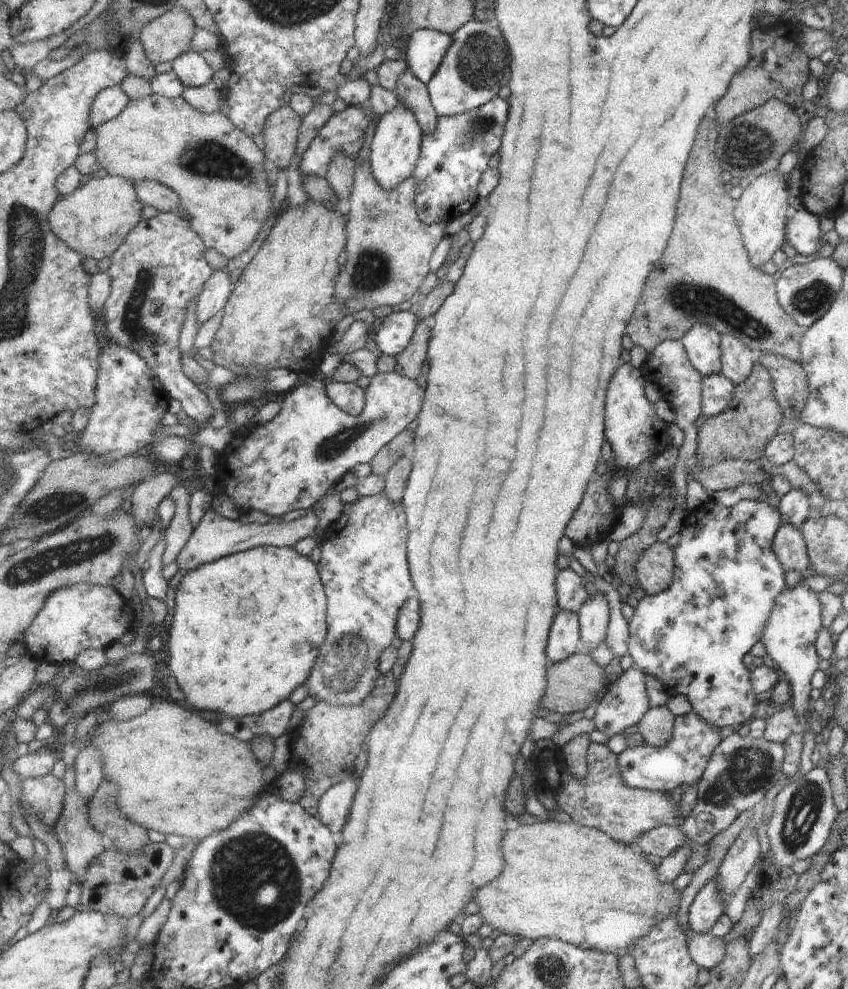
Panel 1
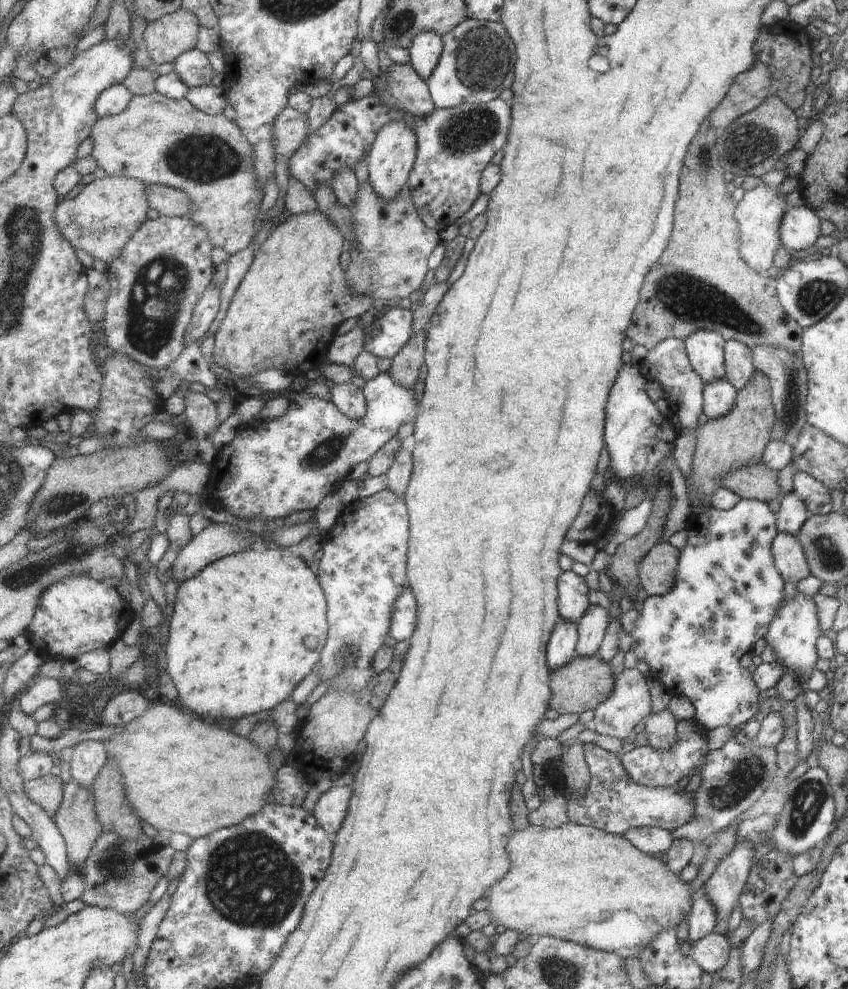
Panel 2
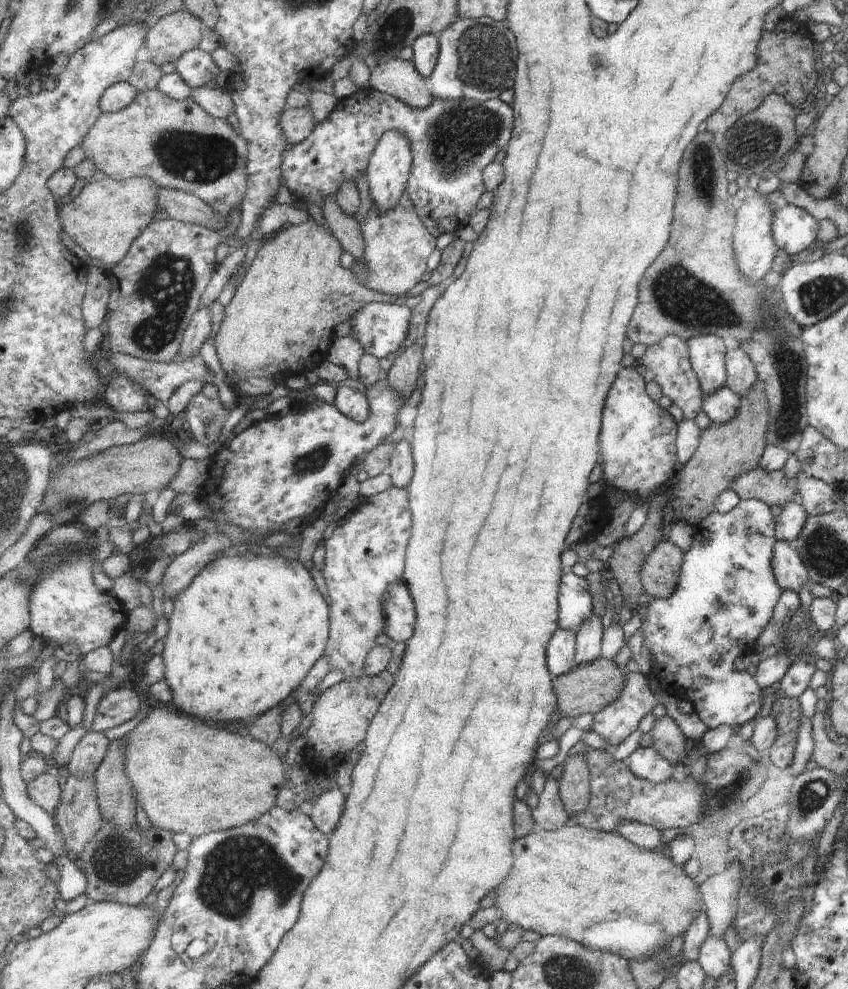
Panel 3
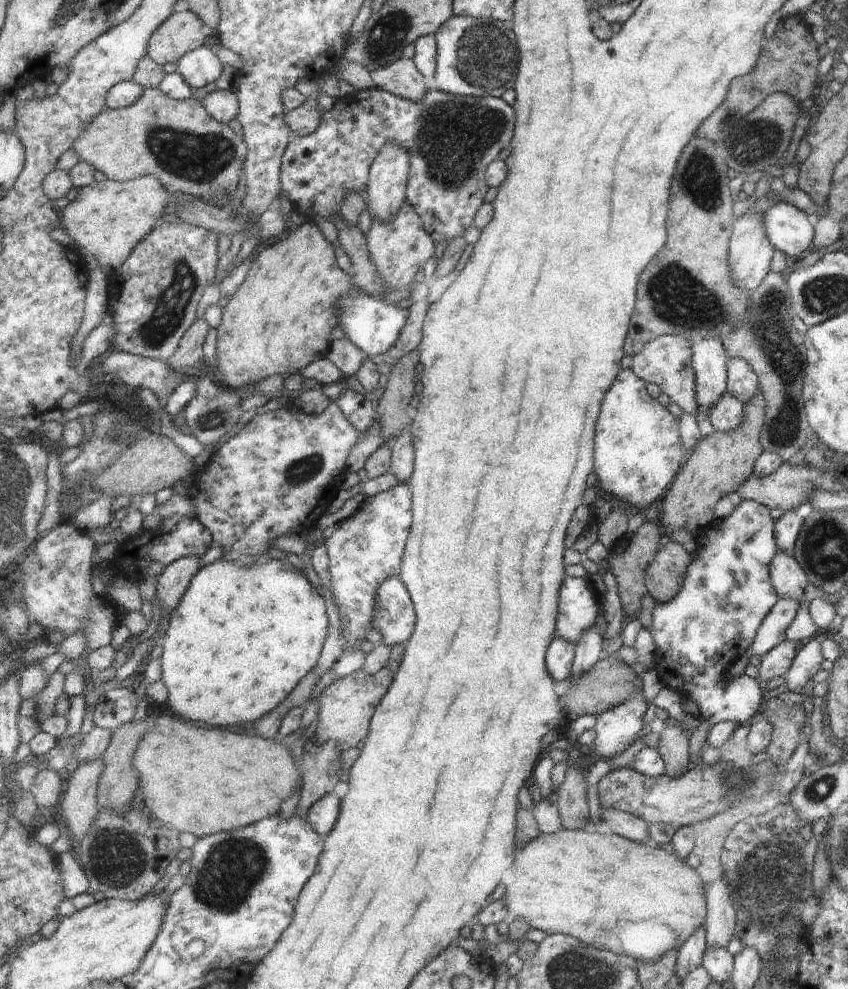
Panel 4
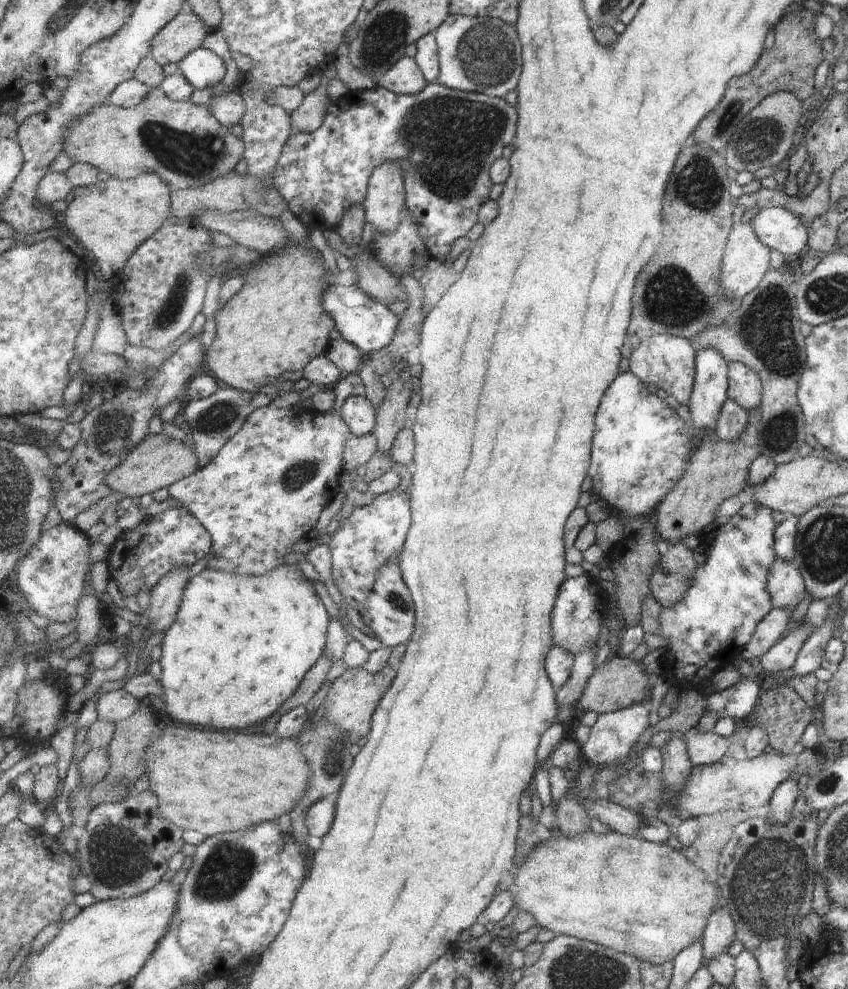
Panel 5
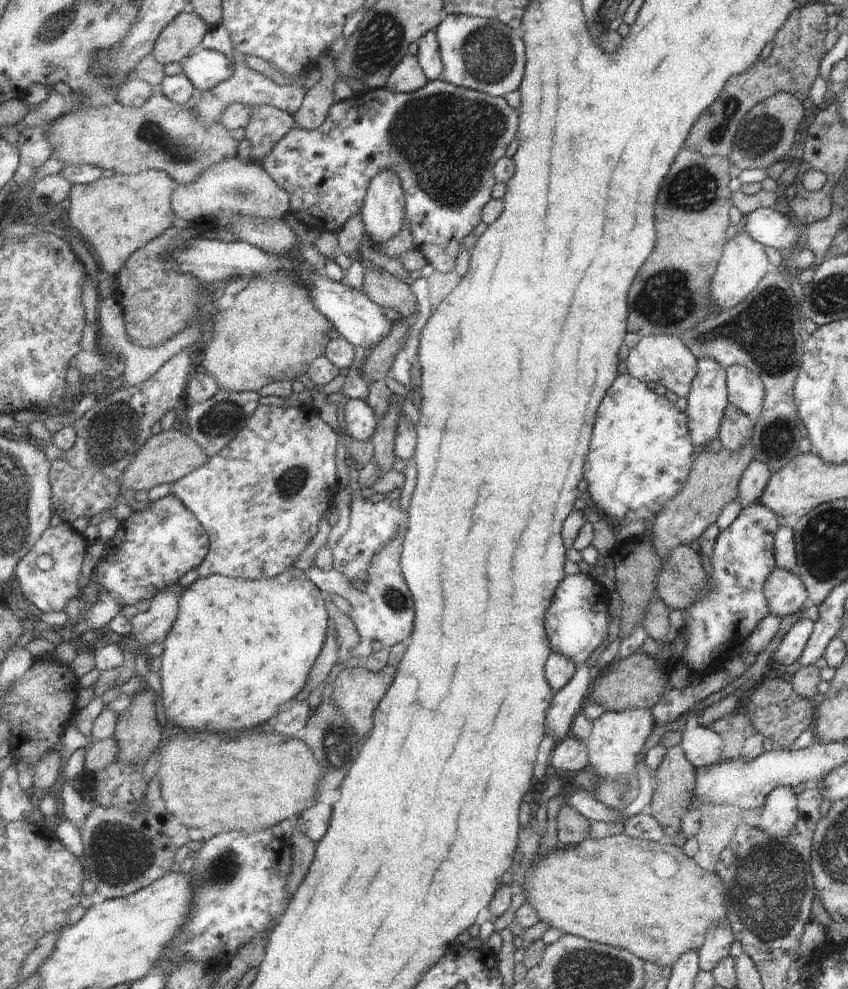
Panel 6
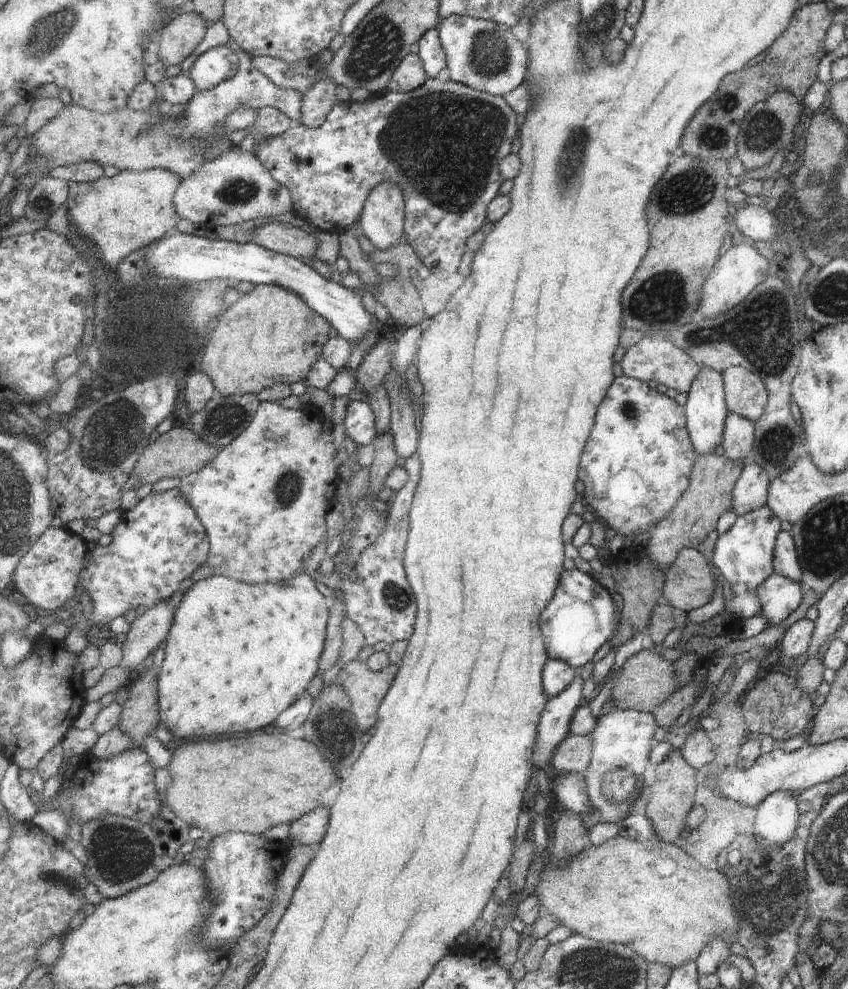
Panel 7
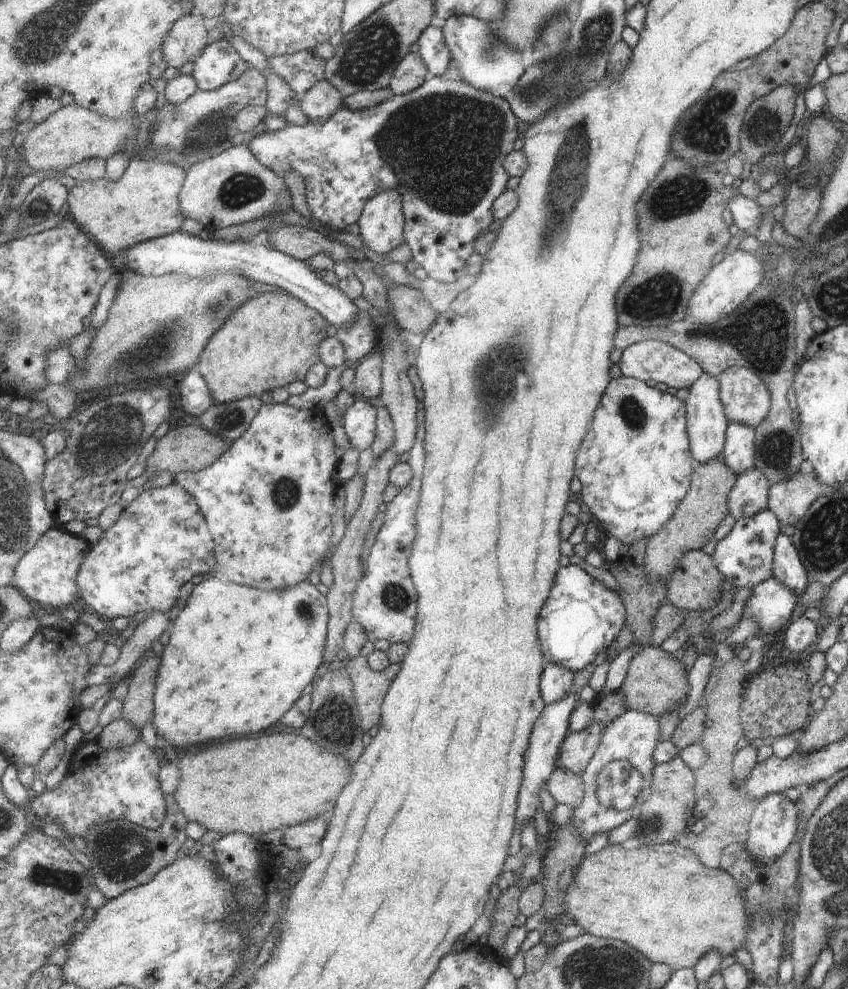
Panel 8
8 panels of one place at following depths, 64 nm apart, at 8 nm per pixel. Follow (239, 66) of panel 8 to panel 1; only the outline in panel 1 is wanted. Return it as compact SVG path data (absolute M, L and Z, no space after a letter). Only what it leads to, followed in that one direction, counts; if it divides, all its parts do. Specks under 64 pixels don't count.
M189 51L176 58L172 65L186 87L212 86L213 67L200 52Z

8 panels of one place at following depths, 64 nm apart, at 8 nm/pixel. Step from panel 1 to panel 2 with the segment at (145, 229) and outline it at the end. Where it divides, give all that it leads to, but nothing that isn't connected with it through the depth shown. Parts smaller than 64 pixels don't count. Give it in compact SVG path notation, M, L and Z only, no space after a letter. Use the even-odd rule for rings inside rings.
M160 215L159 218L154 220L147 220L143 227L133 235L133 238L129 241L127 247L124 248L124 252L119 259L114 260L111 264L108 264L107 272L111 272L112 276L115 276L115 282L113 284L113 293L106 304L106 317L103 322L103 342L108 345L115 353L121 355L127 355L131 359L136 360L141 365L147 367L155 367L156 369L168 367L173 364L181 356L183 348L185 348L184 338L187 335L188 326L192 322L193 313L196 311L196 306L200 303L204 294L212 284L212 275L215 274L217 264L212 260L212 250L215 248L212 244L212 240L208 235L207 229L200 226L191 218L185 217L168 217L167 215ZM182 383L178 391L181 389L186 392L186 418L194 431L198 450L202 454L201 459L208 464L209 468L213 468L213 462L221 452L212 441L217 428L221 426L216 402L205 393L196 393L186 383Z

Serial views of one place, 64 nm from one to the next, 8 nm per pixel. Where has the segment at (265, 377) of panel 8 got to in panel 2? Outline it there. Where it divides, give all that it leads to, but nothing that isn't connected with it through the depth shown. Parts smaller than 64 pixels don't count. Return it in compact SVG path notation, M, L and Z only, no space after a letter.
M320 210L313 213L309 212L291 215L289 218L282 220L281 223L271 227L269 237L264 243L260 244L260 248L257 251L252 264L234 293L230 306L226 312L226 317L222 320L219 329L215 333L212 360L220 367L231 371L238 376L251 376L257 372L271 369L282 370L286 372L286 374L293 375L294 377L304 374L316 376L320 372L323 364L329 361L328 348L332 346L333 339L336 338L337 327L339 324L343 324L343 322L349 320L349 318L357 318L357 316L365 314L367 310L371 310L371 308L375 307L375 304L378 304L377 300L374 302L372 296L364 295L363 293L356 291L354 286L348 281L348 272L341 266L341 262L339 262L339 258L341 258L341 254L343 254L346 246L346 240L344 239L342 232L337 230L337 227L333 226L333 223L330 222L330 218Z

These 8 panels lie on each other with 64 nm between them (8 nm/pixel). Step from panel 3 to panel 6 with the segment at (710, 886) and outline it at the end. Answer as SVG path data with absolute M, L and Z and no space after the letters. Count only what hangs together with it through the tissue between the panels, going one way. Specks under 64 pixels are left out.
M727 920L725 923L712 925L705 936L704 944L697 952L699 970L710 973L717 962L729 956L732 941L732 931Z

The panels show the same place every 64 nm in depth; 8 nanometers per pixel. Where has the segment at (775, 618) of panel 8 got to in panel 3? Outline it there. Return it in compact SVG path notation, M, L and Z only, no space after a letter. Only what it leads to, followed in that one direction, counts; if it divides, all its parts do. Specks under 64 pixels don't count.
M777 541L772 548L770 560L773 580L783 591L797 591L809 580L805 565L791 543Z

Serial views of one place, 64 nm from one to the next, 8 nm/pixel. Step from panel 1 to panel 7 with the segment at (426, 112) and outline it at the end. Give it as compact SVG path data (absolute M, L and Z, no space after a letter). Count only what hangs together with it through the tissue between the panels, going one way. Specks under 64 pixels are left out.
M410 53L389 80L388 91L407 93L421 88L429 79L418 54Z

